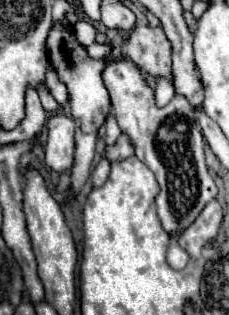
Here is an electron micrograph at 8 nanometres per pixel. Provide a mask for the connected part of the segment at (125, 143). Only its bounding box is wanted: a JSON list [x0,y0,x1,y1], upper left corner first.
[106,134,134,162]

